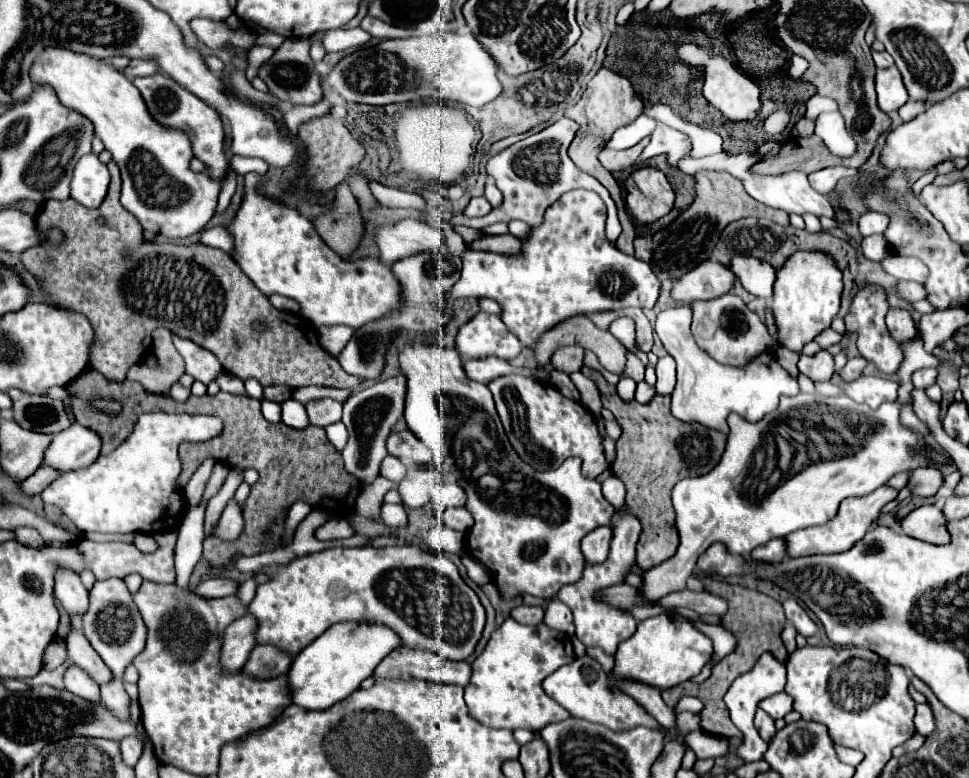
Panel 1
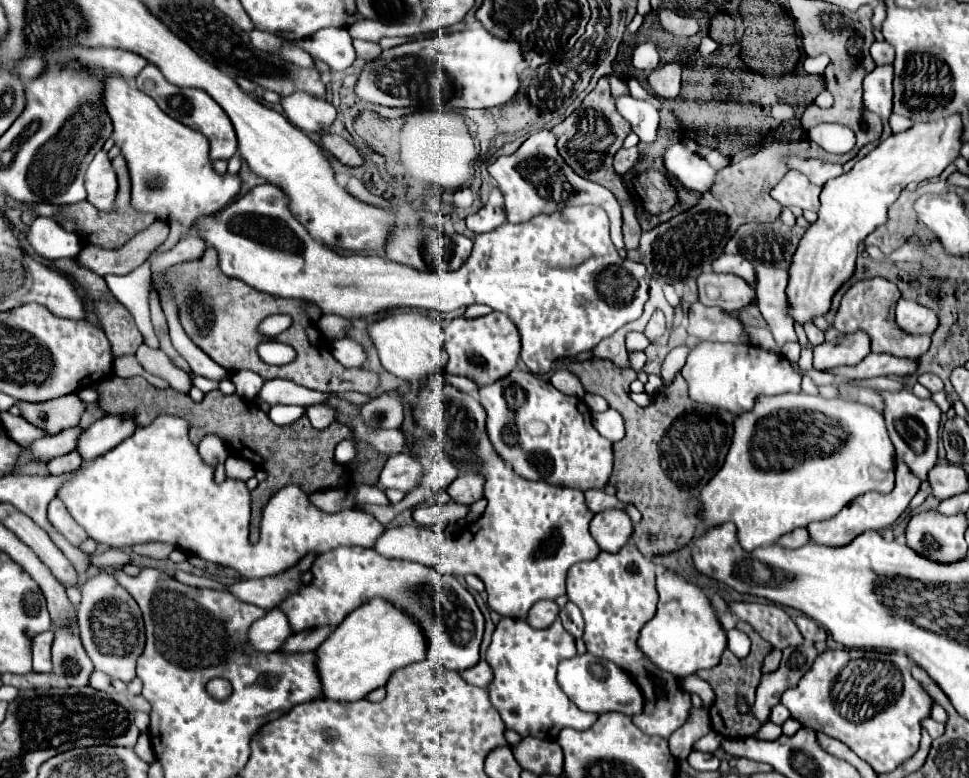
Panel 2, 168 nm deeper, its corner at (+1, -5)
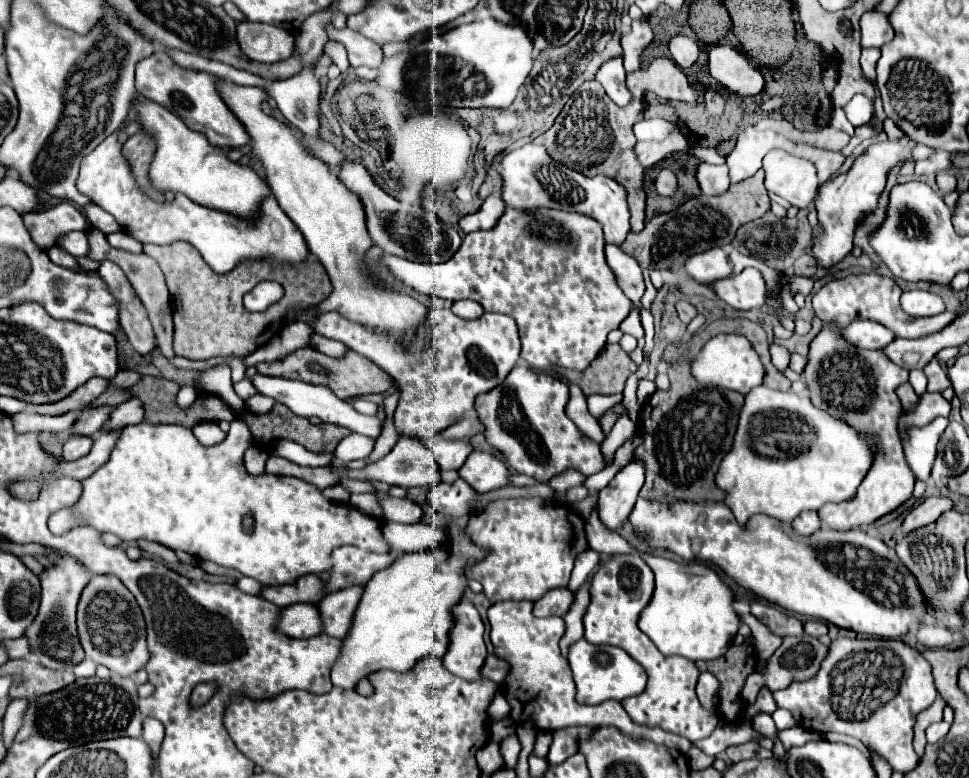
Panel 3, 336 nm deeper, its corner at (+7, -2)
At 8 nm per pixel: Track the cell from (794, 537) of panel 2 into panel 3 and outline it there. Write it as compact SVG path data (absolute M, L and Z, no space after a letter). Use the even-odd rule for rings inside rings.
M805 510L801 512L795 522L793 522L793 528L795 532L803 532L803 534L813 534L821 528L821 520L819 520L819 514L813 512L813 510Z

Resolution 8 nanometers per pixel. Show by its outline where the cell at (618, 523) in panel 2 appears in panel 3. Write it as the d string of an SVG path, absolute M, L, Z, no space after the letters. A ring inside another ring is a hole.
M633 458L599 492L599 518L605 526L617 530L621 522L627 520L637 502L643 482L645 482L645 466L641 460Z

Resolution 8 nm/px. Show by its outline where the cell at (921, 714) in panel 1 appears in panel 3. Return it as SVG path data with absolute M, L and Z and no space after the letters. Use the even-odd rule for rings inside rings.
M937 722L937 724L931 724L929 728L927 728L927 742L937 742L937 740L941 740L945 734L949 732L949 724L947 722Z

